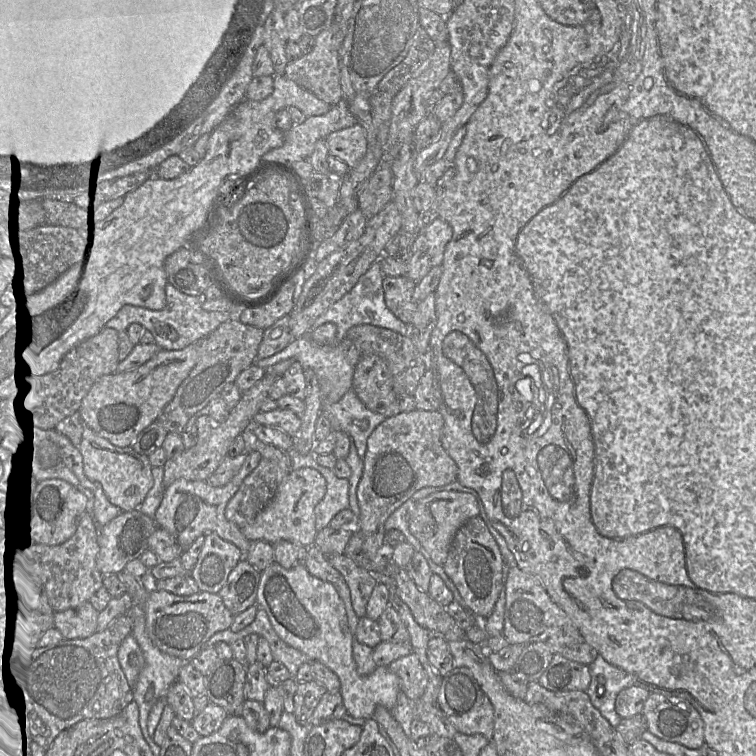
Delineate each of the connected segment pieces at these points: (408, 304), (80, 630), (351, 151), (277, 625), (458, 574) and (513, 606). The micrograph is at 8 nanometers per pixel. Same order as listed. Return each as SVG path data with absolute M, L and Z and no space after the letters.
M404 275L384 276L382 284L388 309L402 322L411 326L419 304L414 299L416 283Z
M86 601L76 607L57 611L54 615L54 626L62 632L64 638L85 638L97 631L98 614L94 606Z
M353 126L332 132L325 139L328 153L354 168L368 151L368 142L363 127Z
M273 562L260 573L257 592L257 606L266 611L276 634L289 646L302 652L309 662L320 662L336 674L340 682L340 693L345 711L354 718L372 718L378 705L387 710L395 707L400 690L400 680L388 667L377 666L368 676L357 672L353 658L353 634L351 633L345 605L340 598L335 585L312 576L305 565L301 564L291 569L285 569Z
M478 515L469 519L455 534L443 568L470 611L479 619L486 619L493 612L502 589L503 564L498 544Z
M518 566L509 568L505 583L503 635L510 644L546 643L554 653L590 666L598 652L588 644L567 613L550 597L542 583Z

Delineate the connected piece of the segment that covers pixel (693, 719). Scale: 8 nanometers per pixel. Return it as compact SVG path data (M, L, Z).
M650 693L642 710L647 730L658 738L700 749L705 743L704 722L687 700L675 700L659 693Z

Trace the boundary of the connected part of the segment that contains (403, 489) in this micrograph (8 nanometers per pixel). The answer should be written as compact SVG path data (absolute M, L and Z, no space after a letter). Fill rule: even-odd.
M416 409L386 418L368 437L364 469L357 488L360 508L357 529L363 535L363 552L368 558L387 554L385 522L416 491L457 481L457 465L441 443L443 425L444 419L438 410Z

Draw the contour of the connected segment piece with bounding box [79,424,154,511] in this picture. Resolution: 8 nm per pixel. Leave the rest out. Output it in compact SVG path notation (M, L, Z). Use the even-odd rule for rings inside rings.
M86 424L79 449L85 476L102 485L108 500L122 511L139 509L154 484L149 457L137 453L131 446L121 448L113 445Z

